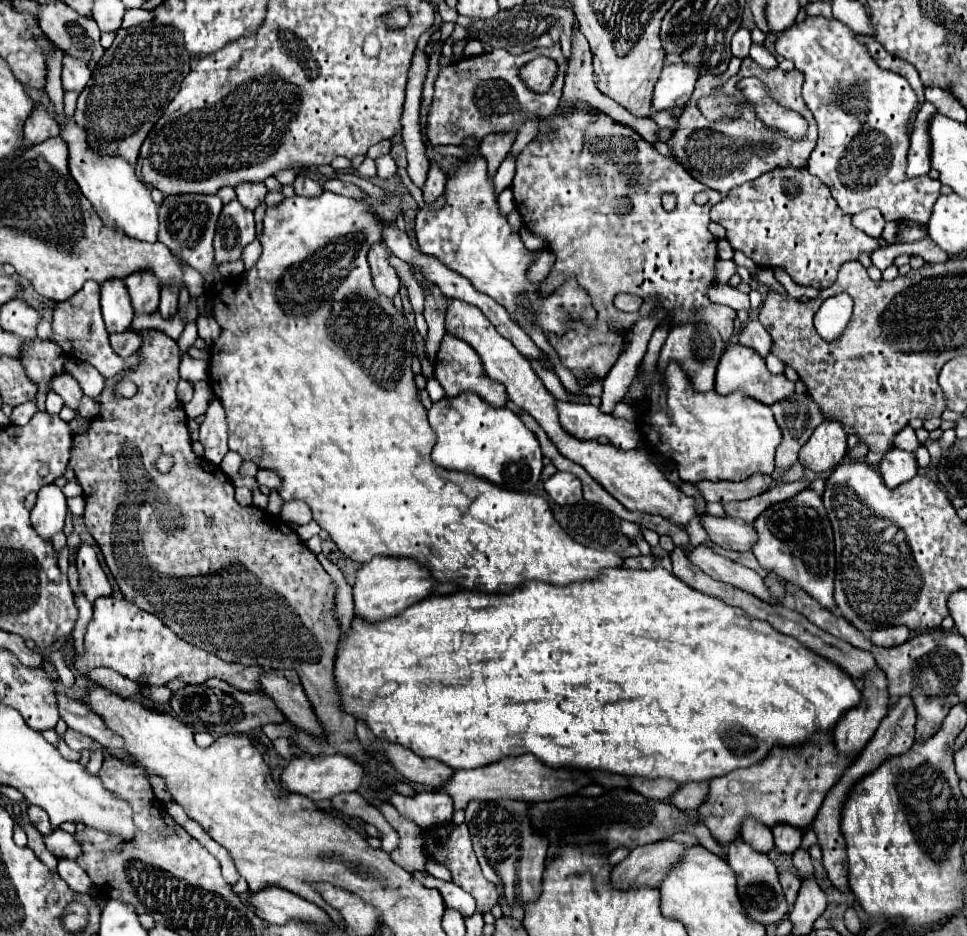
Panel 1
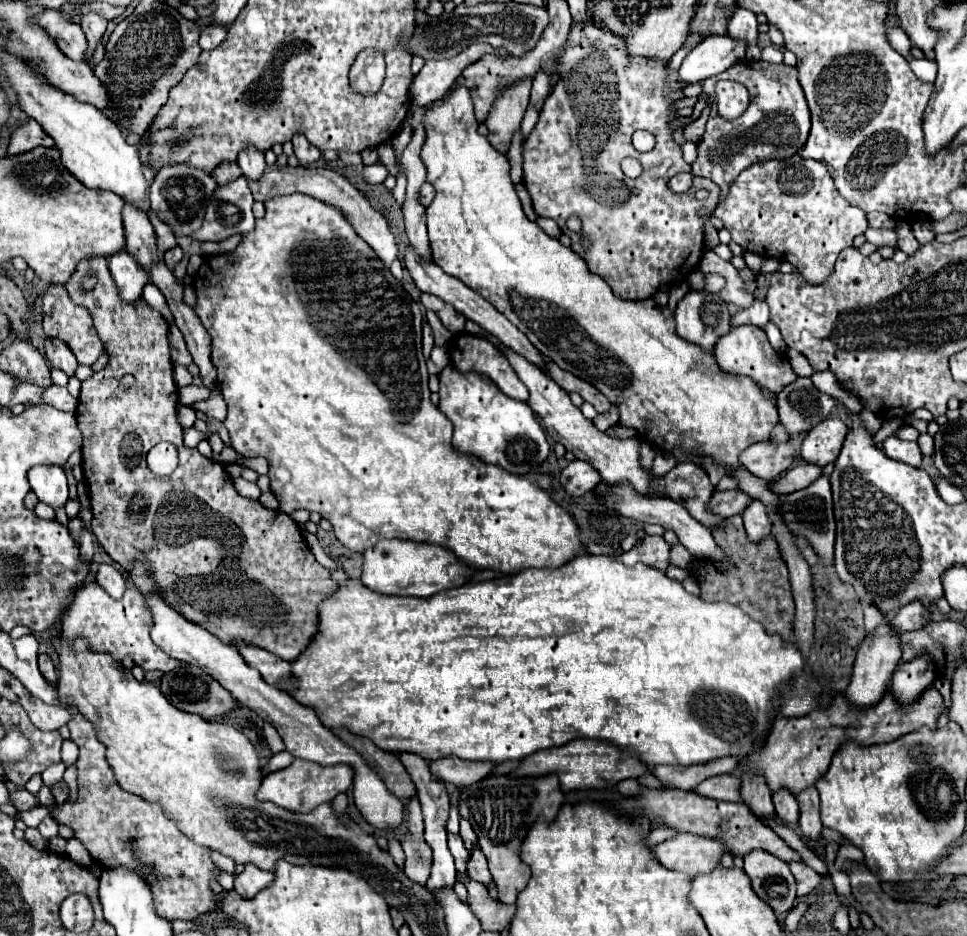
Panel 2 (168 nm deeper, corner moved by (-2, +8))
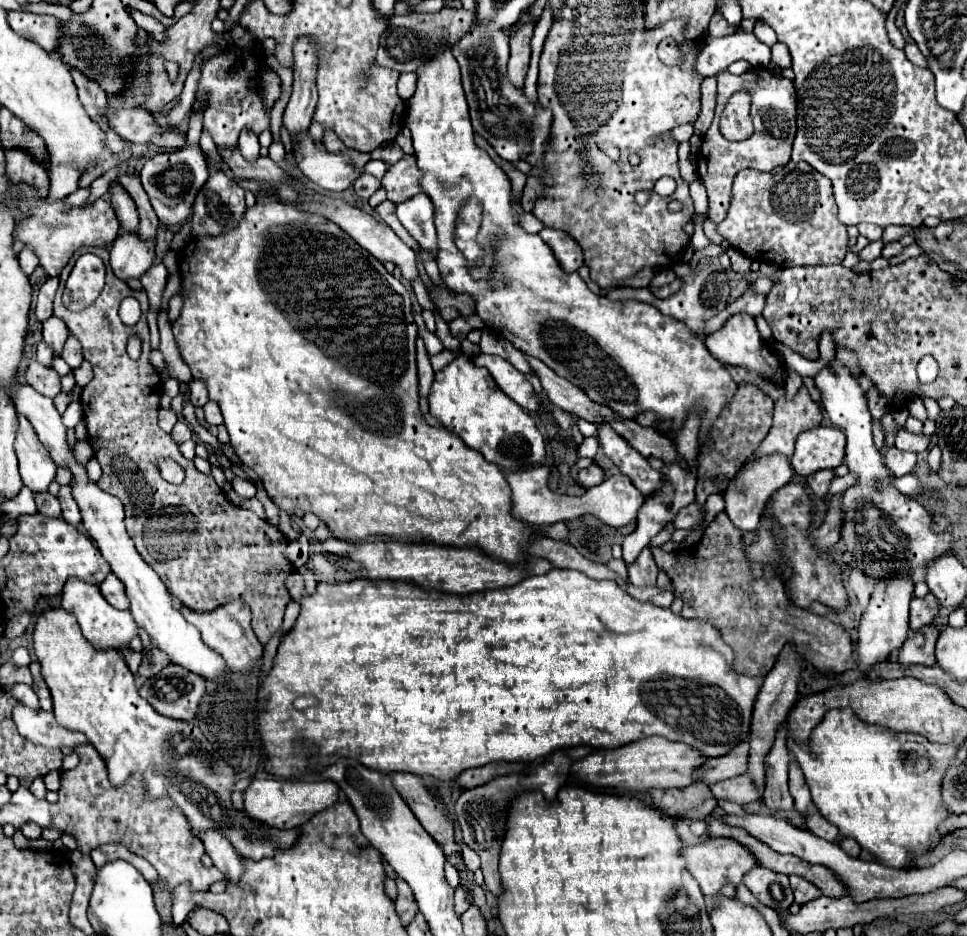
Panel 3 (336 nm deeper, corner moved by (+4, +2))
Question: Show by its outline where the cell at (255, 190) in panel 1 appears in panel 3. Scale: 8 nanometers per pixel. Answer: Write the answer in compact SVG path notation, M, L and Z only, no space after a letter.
M244 130L240 134L240 142L238 142L238 150L244 156L246 162L256 162L260 156L260 144L258 144L258 136L254 132Z

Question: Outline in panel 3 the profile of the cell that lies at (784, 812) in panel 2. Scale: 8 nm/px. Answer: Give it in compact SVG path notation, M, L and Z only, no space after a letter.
M786 726L778 728L776 742L766 756L766 792L764 804L776 810L792 810L794 800L788 792L788 748L786 748Z

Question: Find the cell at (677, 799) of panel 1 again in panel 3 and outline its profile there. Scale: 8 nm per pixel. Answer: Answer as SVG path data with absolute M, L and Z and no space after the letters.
M742 774L738 778L728 778L728 780L722 780L718 784L714 784L710 790L714 794L716 800L730 800L730 802L736 802L740 806L744 804L750 804L756 800L756 788L754 784L750 782L752 778Z

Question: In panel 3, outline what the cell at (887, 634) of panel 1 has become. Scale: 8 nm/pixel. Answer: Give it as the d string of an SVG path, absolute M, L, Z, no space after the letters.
M932 594L926 598L912 598L910 602L910 630L920 630L932 624L934 616L938 614L938 602Z

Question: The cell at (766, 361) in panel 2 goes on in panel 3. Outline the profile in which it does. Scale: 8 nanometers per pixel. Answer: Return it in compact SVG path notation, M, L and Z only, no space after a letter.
M736 314L732 316L724 328L712 332L706 336L706 348L710 350L710 354L728 366L738 366L744 368L748 372L758 374L764 380L770 380L772 384L776 384L778 388L784 386L784 366L778 360L778 356L774 356L774 352L770 348L766 348L766 342L760 338L756 322L748 316L748 314Z

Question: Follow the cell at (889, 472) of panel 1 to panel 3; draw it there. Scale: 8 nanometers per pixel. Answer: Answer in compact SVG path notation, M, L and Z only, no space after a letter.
M890 448L884 456L884 462L894 476L904 476L904 474L910 474L914 470L916 454L914 452L902 452L898 448Z

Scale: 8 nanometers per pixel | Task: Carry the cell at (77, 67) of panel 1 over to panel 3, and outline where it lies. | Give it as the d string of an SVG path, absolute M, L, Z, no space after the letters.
M8 12L8 20L10 20L10 28L18 36L36 42L48 54L58 50L60 28L62 28L58 18L42 16L42 14L30 14L30 12Z

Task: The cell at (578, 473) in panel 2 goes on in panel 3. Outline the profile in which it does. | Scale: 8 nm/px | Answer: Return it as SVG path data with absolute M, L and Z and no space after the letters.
M590 464L584 470L578 470L578 484L584 488L592 488L604 480L604 470L598 464Z

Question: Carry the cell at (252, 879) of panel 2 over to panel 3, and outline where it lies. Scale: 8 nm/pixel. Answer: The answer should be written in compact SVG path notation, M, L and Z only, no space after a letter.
M208 830L196 836L204 842L206 854L212 858L214 866L226 876L226 880L240 884L240 876L244 874L244 862L236 854L232 844L218 830Z

